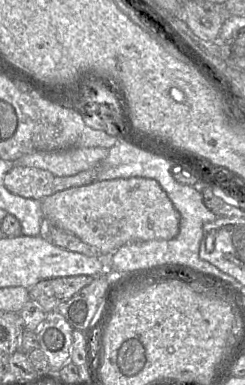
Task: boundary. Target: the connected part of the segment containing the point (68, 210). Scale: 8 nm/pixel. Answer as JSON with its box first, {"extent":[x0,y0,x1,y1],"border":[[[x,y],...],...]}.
{"extent":[41,178,180,256],"border":[[[127,178],[98,181],[90,185],[69,188],[45,197],[41,210],[48,224],[78,237],[96,248],[102,256],[111,256],[128,242],[170,240],[179,233],[180,215],[159,183],[147,178]]]}

